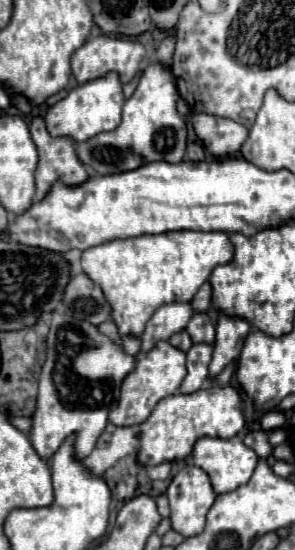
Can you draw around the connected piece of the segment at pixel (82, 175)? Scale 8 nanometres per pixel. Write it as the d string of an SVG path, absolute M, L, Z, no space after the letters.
M33 117L29 129L39 151L35 201L41 201L57 179L63 179L67 185L79 185L89 177L83 163L77 159L69 137L51 137L45 129L43 117Z

